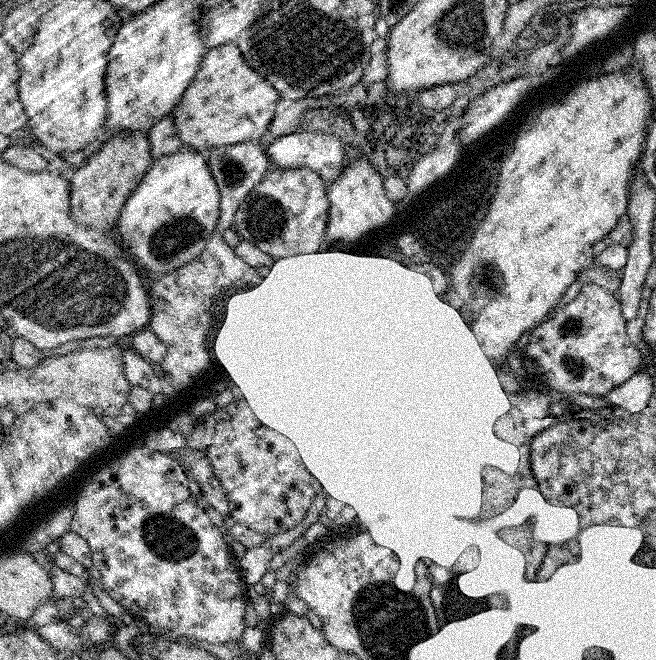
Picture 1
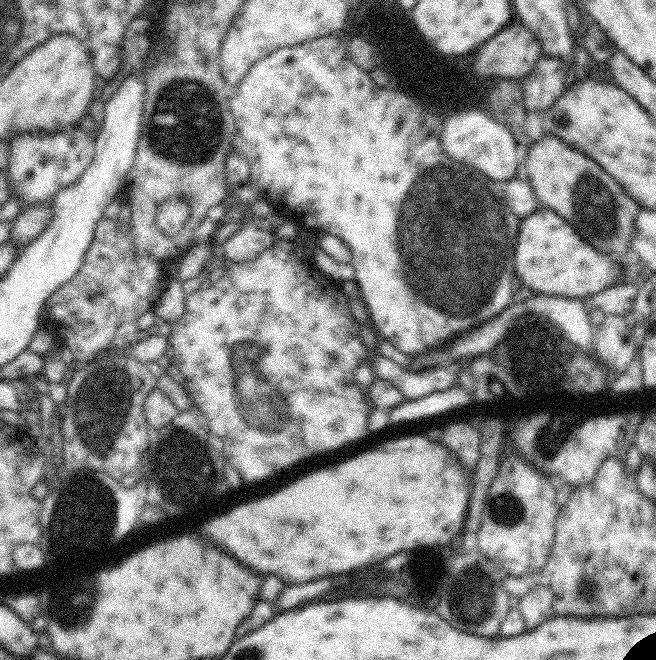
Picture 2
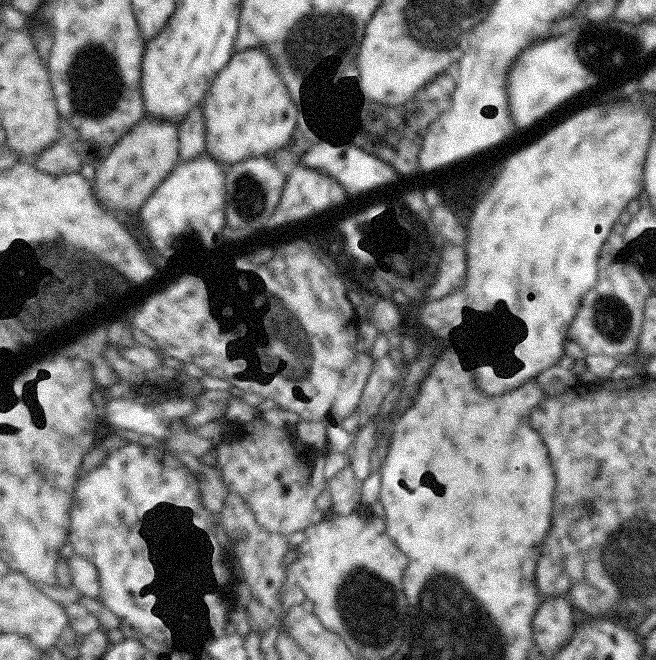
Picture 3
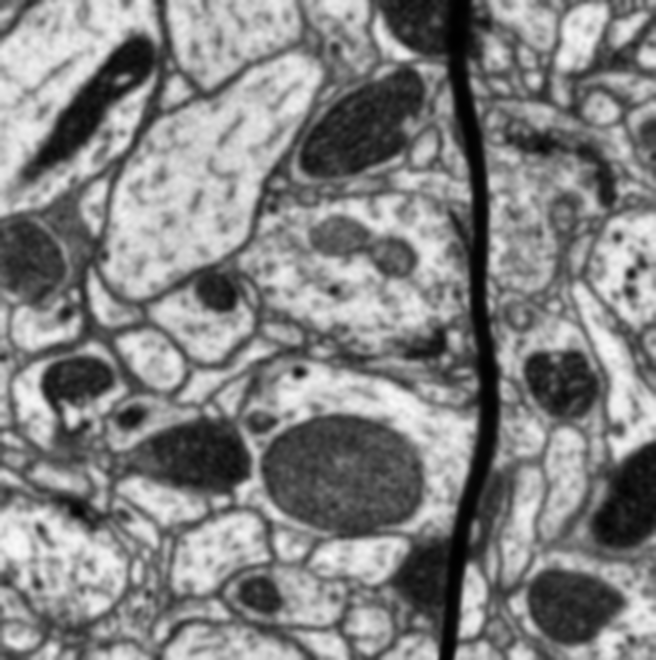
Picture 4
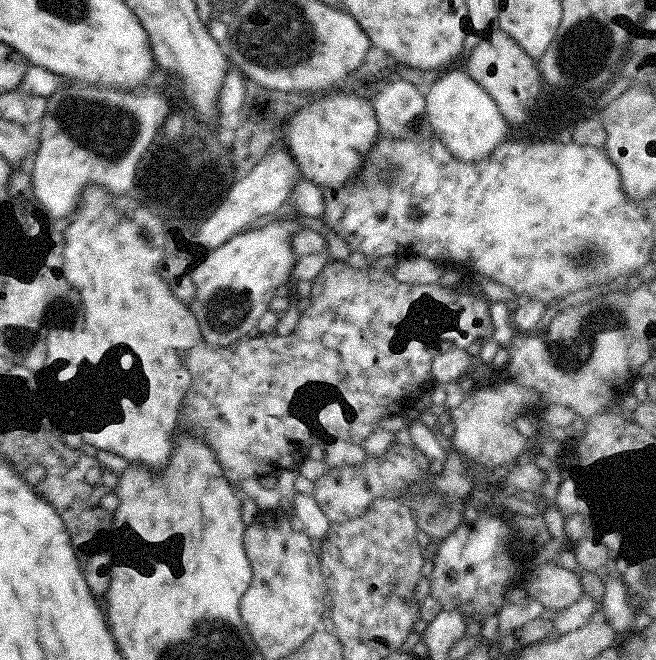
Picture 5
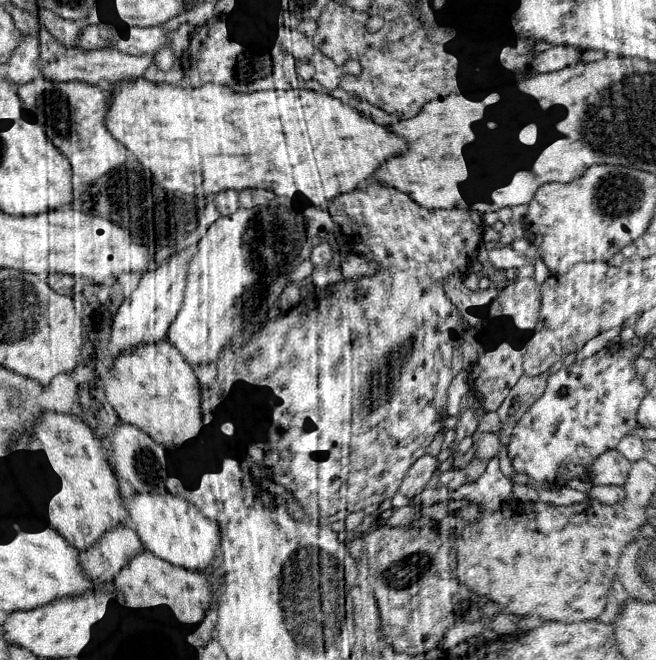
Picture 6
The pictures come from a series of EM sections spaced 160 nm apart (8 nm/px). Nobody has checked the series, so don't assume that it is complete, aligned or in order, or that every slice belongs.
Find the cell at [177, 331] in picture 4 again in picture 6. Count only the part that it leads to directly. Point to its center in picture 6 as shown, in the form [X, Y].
[242, 258]

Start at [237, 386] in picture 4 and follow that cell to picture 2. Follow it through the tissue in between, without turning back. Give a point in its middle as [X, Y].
[412, 386]

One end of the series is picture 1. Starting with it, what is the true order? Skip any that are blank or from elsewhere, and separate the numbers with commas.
1, 3, 6, 5, 2, 4

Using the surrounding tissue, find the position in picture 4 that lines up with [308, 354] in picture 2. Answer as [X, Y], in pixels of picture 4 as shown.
[352, 304]

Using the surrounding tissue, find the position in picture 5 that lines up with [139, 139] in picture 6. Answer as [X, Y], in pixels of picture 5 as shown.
[100, 194]

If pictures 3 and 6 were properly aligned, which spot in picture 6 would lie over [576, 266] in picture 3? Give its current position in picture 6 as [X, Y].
[223, 100]

